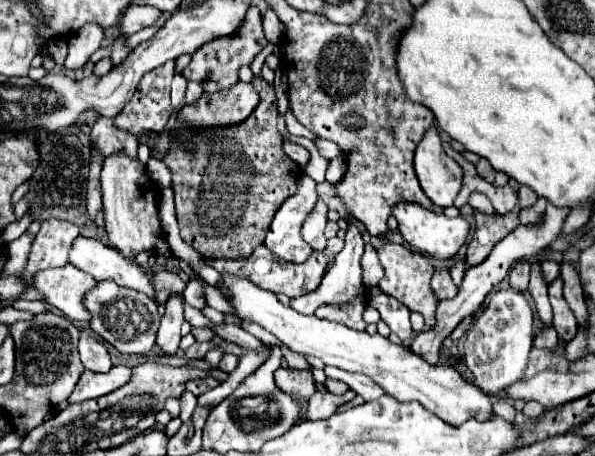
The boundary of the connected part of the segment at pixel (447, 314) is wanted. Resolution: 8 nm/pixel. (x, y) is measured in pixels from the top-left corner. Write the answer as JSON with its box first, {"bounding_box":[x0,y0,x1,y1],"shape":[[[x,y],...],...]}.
{"bounding_box":[410,204,570,364],"shape":[[[548,204],[548,206],[546,206],[546,212],[544,212],[544,216],[542,216],[540,222],[528,224],[528,226],[520,224],[514,232],[510,232],[506,238],[502,238],[502,240],[494,246],[492,254],[490,254],[482,264],[472,266],[472,268],[466,270],[458,294],[456,294],[452,300],[442,300],[442,302],[438,304],[438,310],[436,310],[436,326],[434,326],[432,330],[418,332],[418,334],[414,336],[414,340],[410,342],[410,350],[412,350],[414,354],[422,356],[426,362],[438,364],[438,360],[440,360],[440,348],[442,348],[444,338],[450,336],[450,332],[462,322],[462,318],[466,318],[466,316],[470,316],[470,314],[476,314],[476,312],[482,308],[484,298],[486,298],[494,288],[498,288],[498,284],[508,276],[508,272],[510,272],[510,268],[512,268],[514,262],[520,262],[520,260],[524,260],[524,258],[528,260],[528,258],[532,258],[532,256],[542,254],[542,252],[562,234],[562,224],[564,224],[568,212],[570,212],[570,208],[554,208],[552,204]]]}

